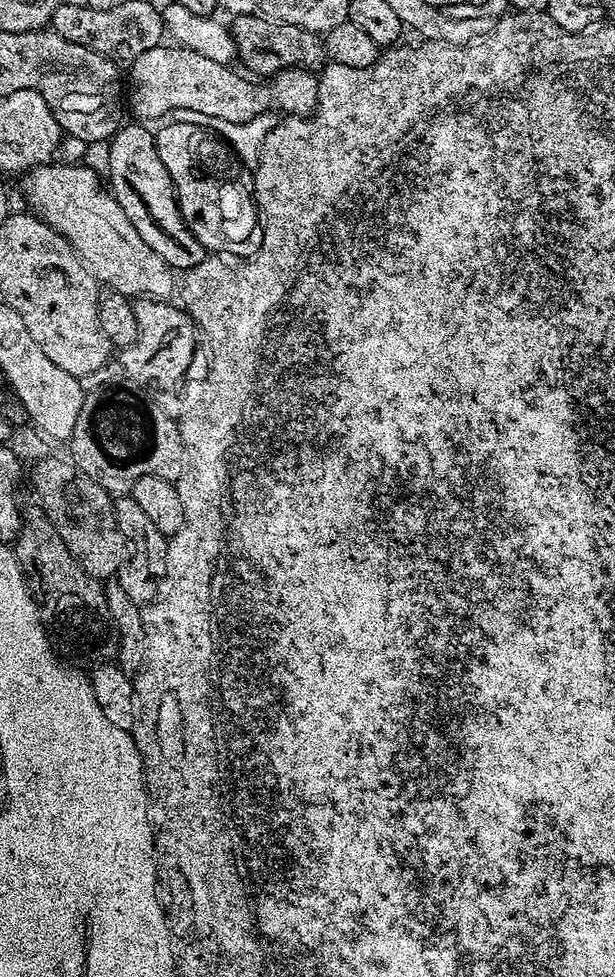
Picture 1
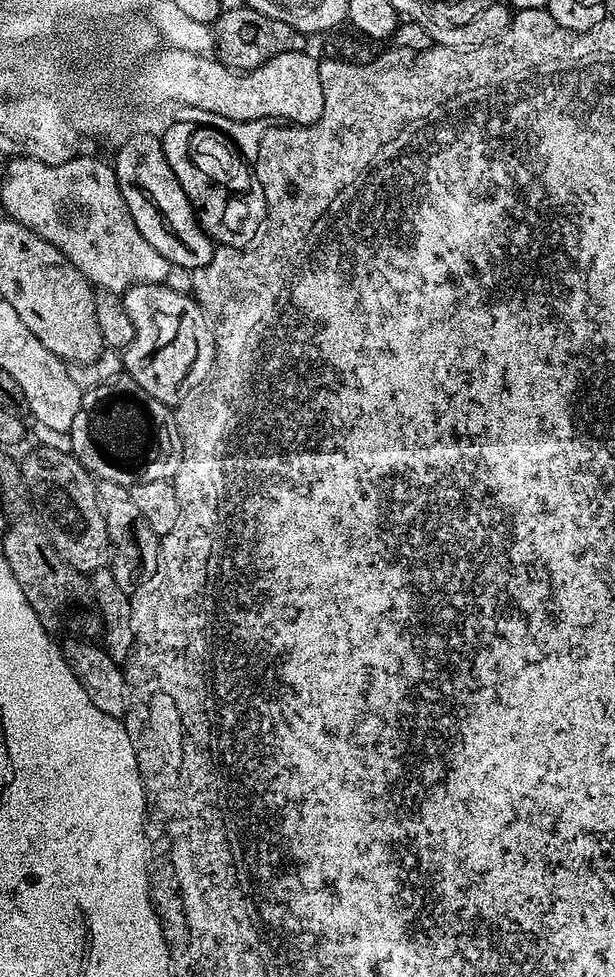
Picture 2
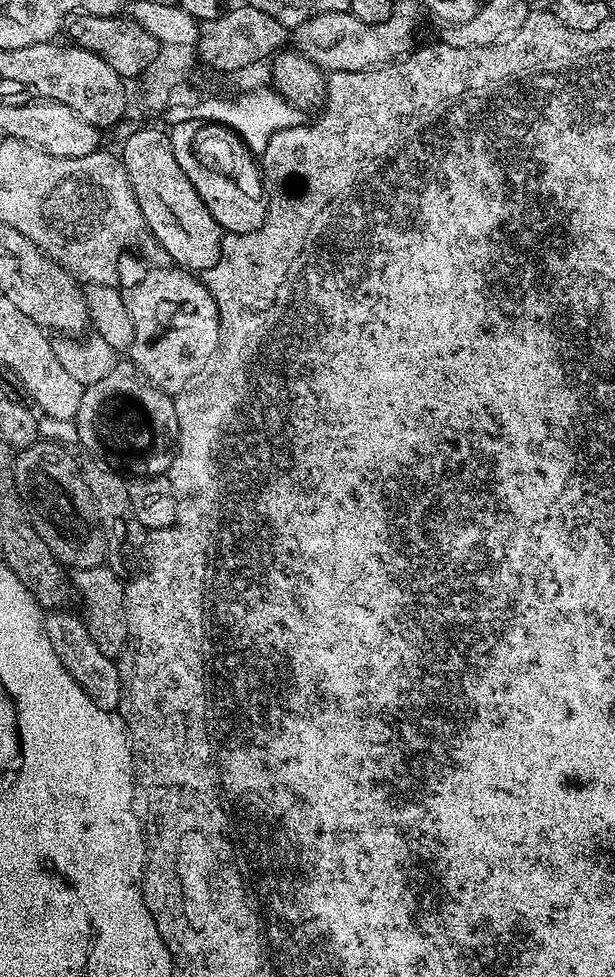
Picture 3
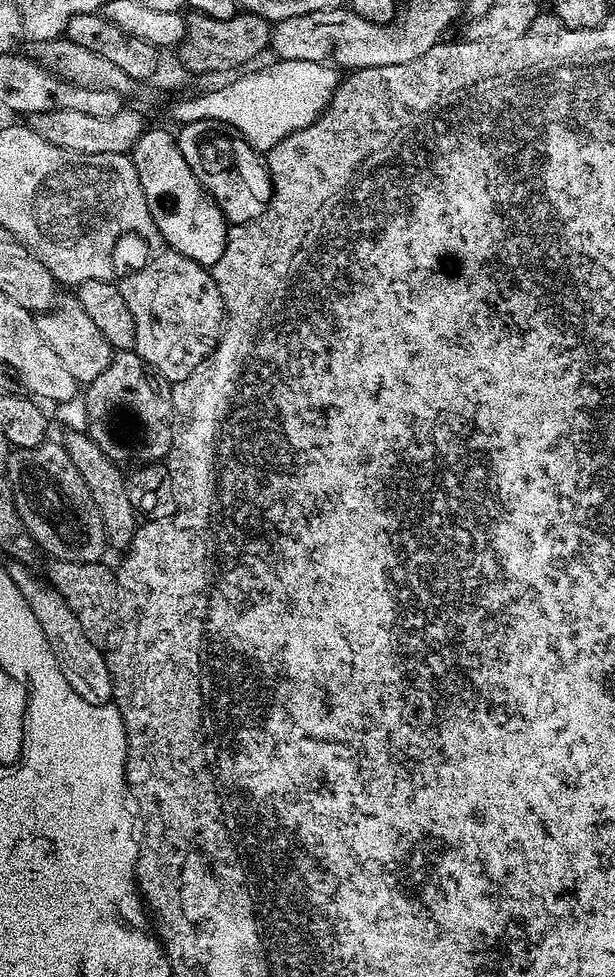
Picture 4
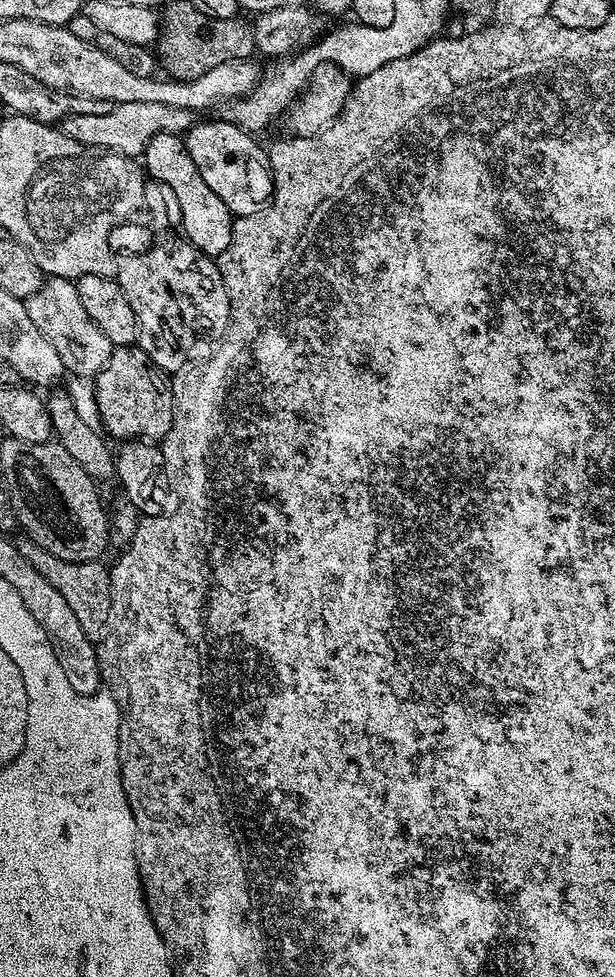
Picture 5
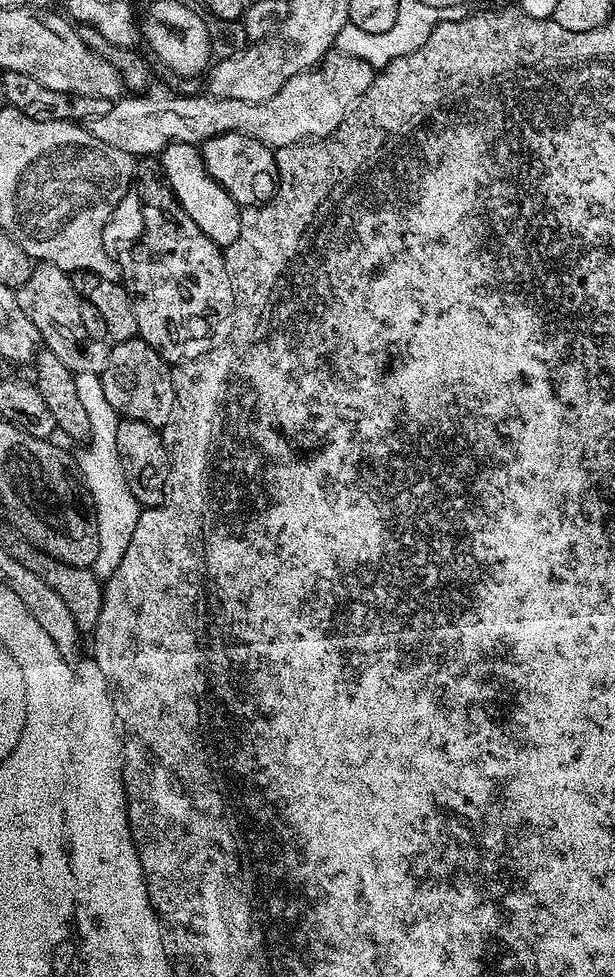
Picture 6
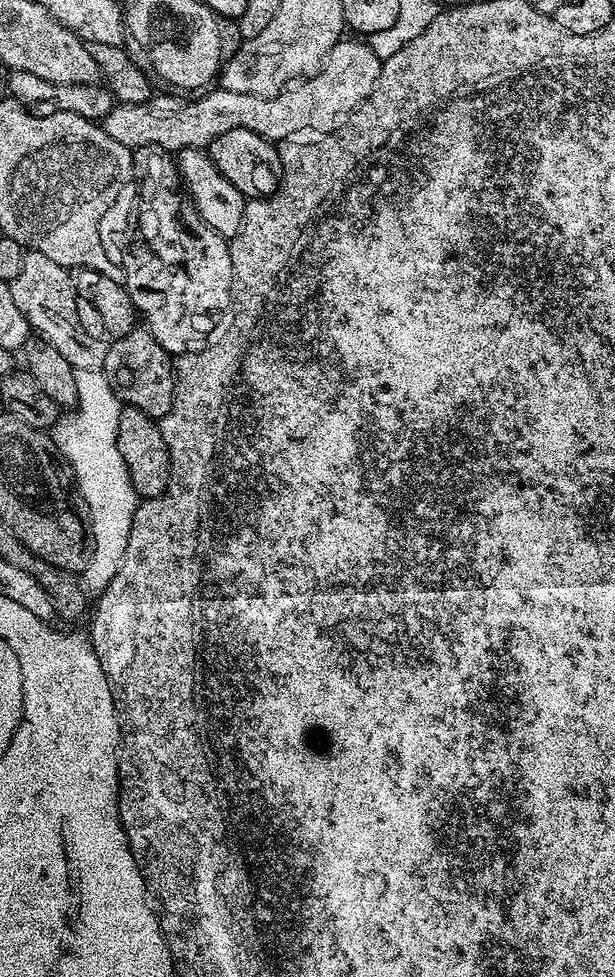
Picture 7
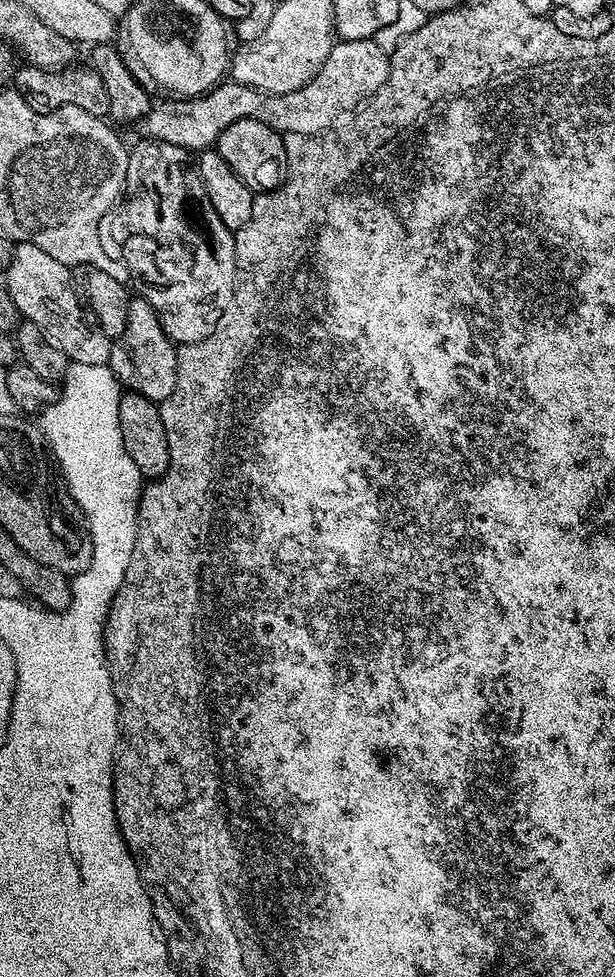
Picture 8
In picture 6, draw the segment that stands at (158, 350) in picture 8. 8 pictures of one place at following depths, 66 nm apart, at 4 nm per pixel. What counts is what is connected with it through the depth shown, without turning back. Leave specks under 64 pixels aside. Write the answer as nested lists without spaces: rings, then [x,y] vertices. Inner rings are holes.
[[[139,336],[109,347],[108,366],[99,377],[104,396],[117,415],[140,422],[143,418],[170,418],[174,410],[174,386],[170,365]]]

